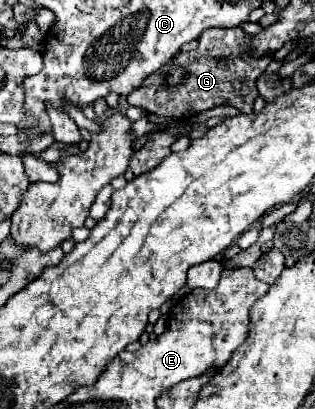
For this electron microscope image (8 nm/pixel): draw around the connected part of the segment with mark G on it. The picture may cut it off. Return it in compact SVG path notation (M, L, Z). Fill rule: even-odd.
M242 28L206 30L198 40L200 40L200 46L196 50L182 52L180 56L176 56L176 62L172 60L172 64L162 66L162 70L150 74L142 82L142 88L136 88L128 96L128 104L172 120L192 118L194 114L200 114L208 108L222 106L222 104L230 104L240 112L248 114L258 96L256 78L266 70L272 56L268 54L262 58L254 58L252 36L246 34ZM174 64L184 70L184 80L178 86L166 86L166 76Z

